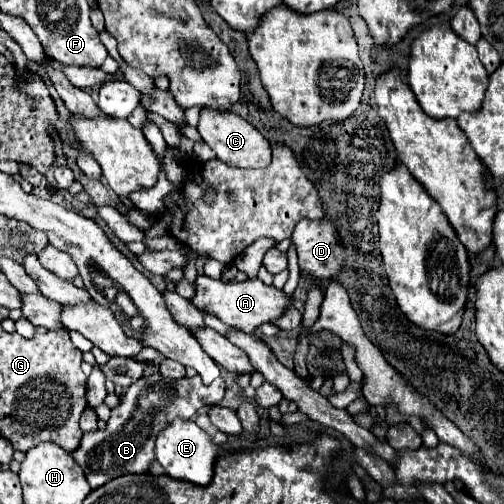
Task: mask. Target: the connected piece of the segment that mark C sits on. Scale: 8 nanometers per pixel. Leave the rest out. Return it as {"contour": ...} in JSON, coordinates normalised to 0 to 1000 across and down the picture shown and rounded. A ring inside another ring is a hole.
{"contour":[[[399,212],[391,260],[395,260],[399,276],[427,300],[431,315],[458,331],[494,335],[494,331],[530,331],[534,327],[534,315],[538,315],[534,280],[498,244],[490,244],[482,232],[474,232],[458,220],[431,220],[419,212]]]}

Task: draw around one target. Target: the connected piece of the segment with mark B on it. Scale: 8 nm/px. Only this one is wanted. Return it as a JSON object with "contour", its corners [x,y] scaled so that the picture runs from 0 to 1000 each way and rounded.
{"contour":[[[296,748],[268,756],[244,784],[232,808],[220,812],[220,827],[204,855],[165,859],[161,883],[141,899],[153,923],[165,931],[181,970],[208,962],[212,954],[256,942],[256,938],[296,938],[300,919],[308,915],[308,871],[315,855],[327,851],[347,827],[379,831],[399,808],[423,808],[442,792],[446,756],[427,752],[419,764],[403,764],[399,748],[379,752],[363,748],[351,756],[315,756],[296,760]]]}

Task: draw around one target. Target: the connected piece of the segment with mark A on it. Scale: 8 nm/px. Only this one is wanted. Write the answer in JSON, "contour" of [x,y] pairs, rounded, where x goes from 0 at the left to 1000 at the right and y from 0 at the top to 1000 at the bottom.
{"contour":[[[395,546],[387,565],[391,565],[387,585],[379,589],[383,609],[391,609],[403,621],[419,621],[435,629],[442,641],[500,665],[518,641],[558,629],[573,605],[573,593],[562,577],[546,573],[542,565],[518,562],[514,554],[490,554],[482,562],[466,562],[466,558],[427,558],[411,546]]]}

